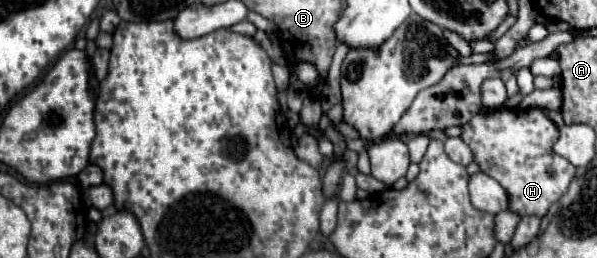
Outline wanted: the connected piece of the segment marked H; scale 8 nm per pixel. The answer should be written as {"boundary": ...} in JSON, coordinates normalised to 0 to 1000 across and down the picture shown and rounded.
{"boundary":[[[859,415],[829,438],[799,438],[772,500],[772,539],[789,570],[792,624],[802,640],[806,671],[839,709],[853,756],[853,818],[869,841],[910,841],[950,740],[956,686],[963,686],[963,647],[923,578],[933,539],[933,492],[906,415]]]}

